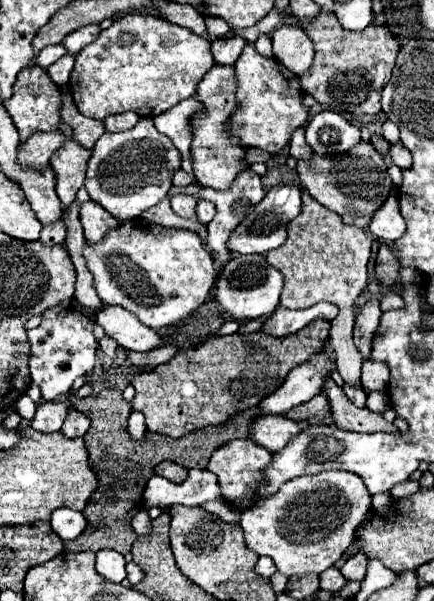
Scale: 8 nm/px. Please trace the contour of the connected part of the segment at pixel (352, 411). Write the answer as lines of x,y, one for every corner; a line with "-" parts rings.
328,378
324,390
326,398
330,400
330,410
338,428
352,432
390,432
390,434
398,432
398,428
392,422
384,420
382,414
374,414
368,408
358,410
354,404
350,404
342,388
338,388
332,378

